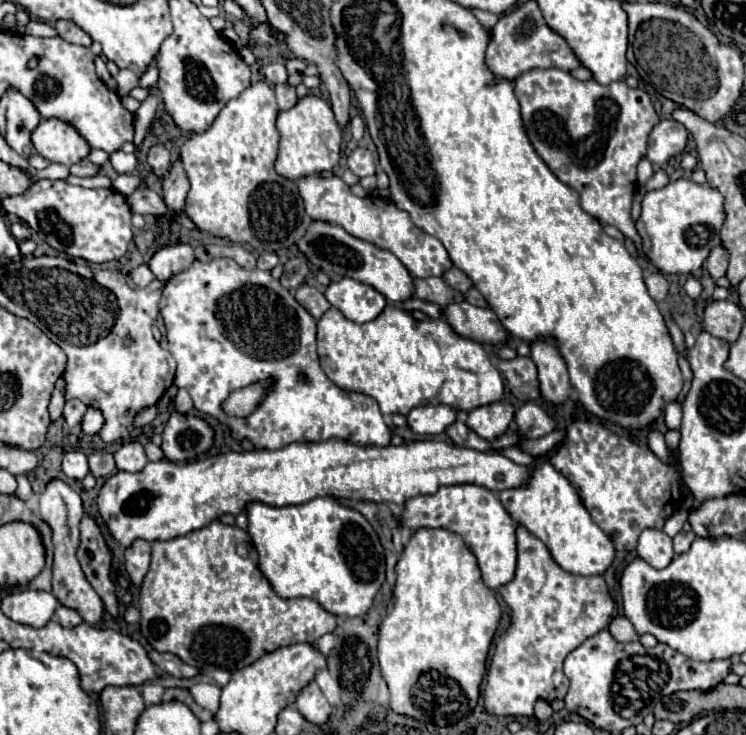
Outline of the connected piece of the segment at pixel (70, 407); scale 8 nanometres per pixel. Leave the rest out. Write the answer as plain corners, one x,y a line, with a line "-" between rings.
67,400
65,408
63,408
63,418
65,418
65,422
69,426
77,426
81,422
85,410
87,410
87,406
83,402
79,402
79,400

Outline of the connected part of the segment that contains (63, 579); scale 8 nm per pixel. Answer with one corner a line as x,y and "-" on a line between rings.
51,480
47,484
47,488
43,490
43,494
39,494
39,502
41,502
41,518
49,522
49,526
53,528
53,544
55,544
55,562
53,562
53,594
57,596
57,600
79,612
79,616
87,622
87,624
97,624
103,616
103,602
101,598
95,594
95,590
91,588
91,584
87,582
81,564
77,560
77,548
81,542
81,532
79,532
79,524
83,518
83,502
81,496
67,486
61,480

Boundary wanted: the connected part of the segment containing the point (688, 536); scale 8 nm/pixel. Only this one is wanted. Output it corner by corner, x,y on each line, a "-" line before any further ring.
679,532
679,534
673,538
675,554
683,554
683,552
687,552
687,550
691,548
691,544
693,544
695,538
697,538
697,536
695,536
693,532

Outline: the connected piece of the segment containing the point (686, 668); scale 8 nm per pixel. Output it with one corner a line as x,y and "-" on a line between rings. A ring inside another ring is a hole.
665,644
655,646
655,658
659,662
667,664
667,686
673,686
673,692
677,690
701,690
707,692
715,688
727,674
729,674
729,660
723,662
697,662
691,660
677,650
671,650

